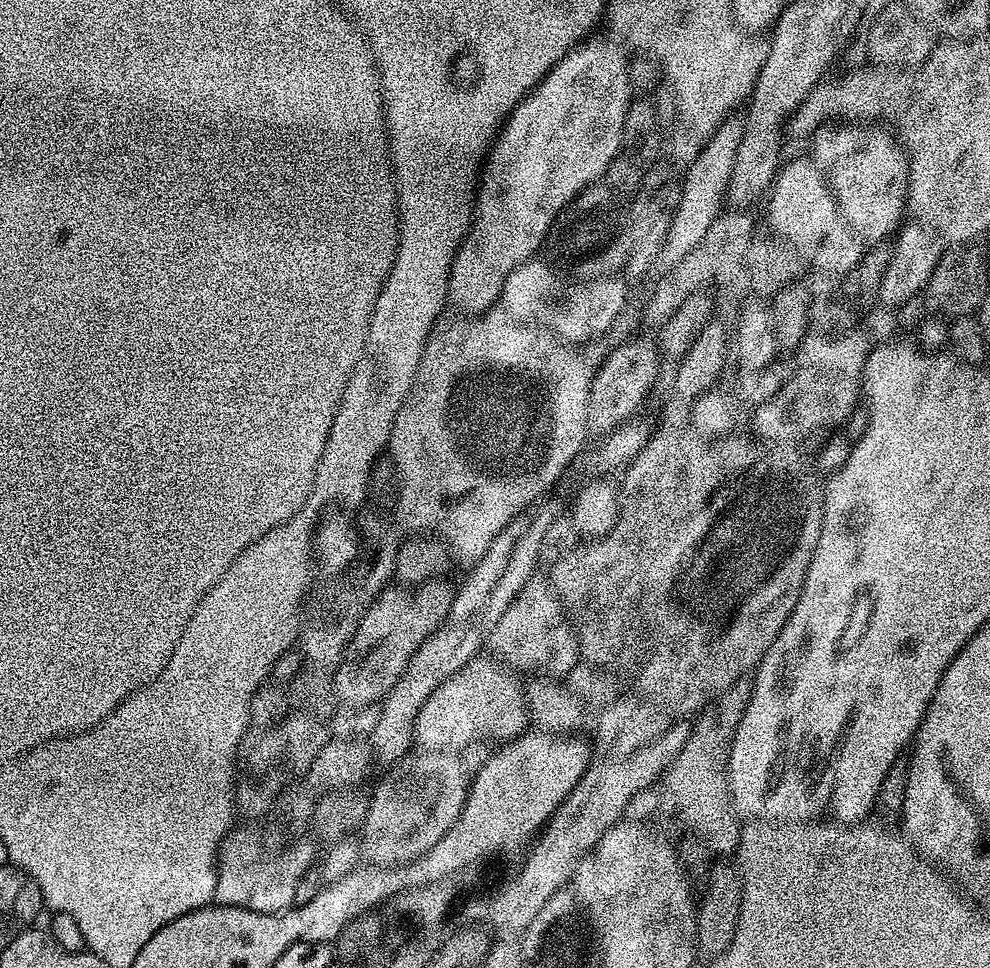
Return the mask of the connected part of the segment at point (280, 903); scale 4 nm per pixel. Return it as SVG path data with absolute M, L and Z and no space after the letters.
M233 827L220 844L216 857L215 899L232 908L255 912L287 912L294 905L294 889L302 874L317 863L318 848L307 839L297 840L283 850L270 850L259 835L248 828Z

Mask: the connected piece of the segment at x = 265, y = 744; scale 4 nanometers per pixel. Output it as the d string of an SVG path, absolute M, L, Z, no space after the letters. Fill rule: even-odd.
M290 714L269 728L252 728L244 733L236 751L235 811L244 816L262 818L274 806L274 798L303 781L318 750L326 746L330 728L325 721Z

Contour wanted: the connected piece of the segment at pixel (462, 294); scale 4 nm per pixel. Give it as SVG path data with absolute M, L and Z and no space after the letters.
M596 35L581 40L544 73L532 91L512 109L512 129L508 136L501 135L495 141L494 151L498 159L494 163L508 174L508 212L474 212L472 223L464 241L456 249L456 257L452 259L452 268L448 271L448 290L453 305L469 304L472 307L469 309L476 314L497 307L504 295L504 283L510 270L525 260L533 259L539 253L536 251L541 251L556 215L579 192L589 187L595 176L596 179L603 177L610 162L621 155L624 143L622 126L630 103L629 57L624 56L625 49L611 35Z

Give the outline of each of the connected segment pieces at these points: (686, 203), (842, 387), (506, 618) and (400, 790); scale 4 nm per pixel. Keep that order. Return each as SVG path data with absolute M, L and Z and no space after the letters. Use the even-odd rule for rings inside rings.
M740 114L727 116L719 126L705 139L704 149L698 154L698 158L694 158L694 162L683 173L682 176L682 202L678 202L676 208L671 209L670 215L672 221L668 227L666 234L666 242L662 246L660 253L656 256L656 264L661 269L667 270L677 264L679 260L684 258L686 254L690 254L690 250L694 250L706 238L706 230L710 230L710 226L715 222L716 217L721 215L722 201L725 199L728 191L728 183L730 182L730 170L734 170L734 158L738 154L738 142L742 142L742 134L744 133L744 117Z
M806 368L785 379L784 384L770 398L770 402L755 405L752 428L761 441L770 444L796 446L807 441L810 434L827 428L839 429L858 407L858 384L853 377L841 376L838 372Z
M532 579L506 606L506 614L498 618L494 630L486 637L491 655L504 661L517 673L547 674L553 678L567 677L568 671L580 660L576 629L572 627L562 602L552 591L551 583Z
M423 750L413 751L402 760L397 760L395 764L387 769L388 772L380 780L380 785L376 789L371 789L368 801L368 813L362 825L362 856L369 865L381 868L391 868L408 863L409 860L416 860L462 814L462 806L468 797L468 785L470 783L469 773L463 764L460 763L459 755L452 752L425 752Z

